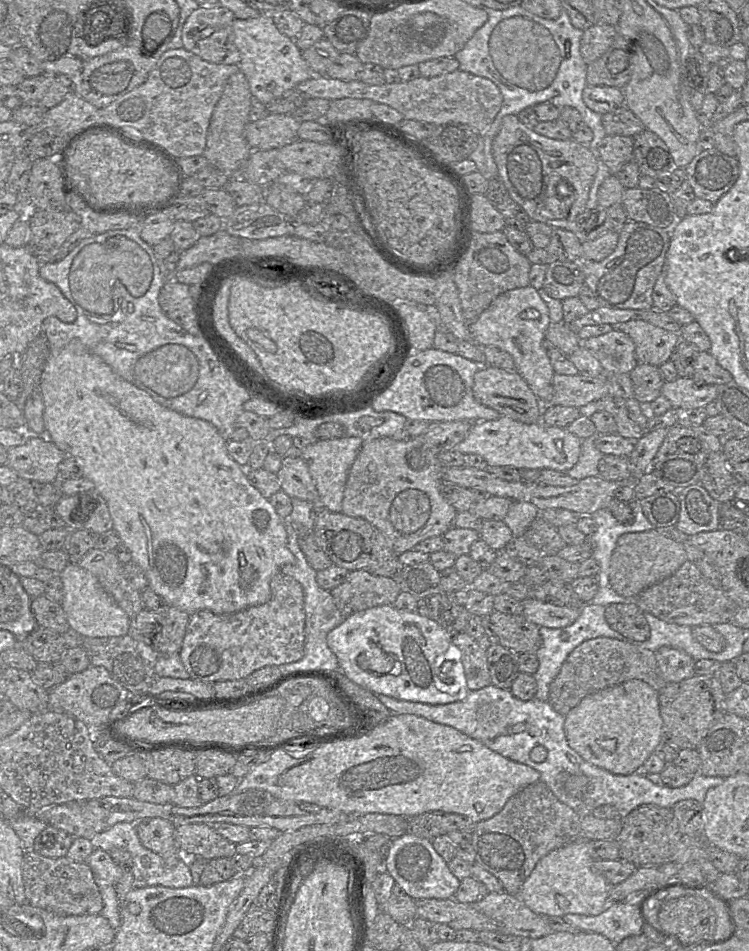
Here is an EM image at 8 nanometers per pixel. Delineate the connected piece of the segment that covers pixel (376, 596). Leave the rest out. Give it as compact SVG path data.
M363 570L349 571L345 580L330 590L336 607L344 616L376 606L393 605L400 592L394 579Z

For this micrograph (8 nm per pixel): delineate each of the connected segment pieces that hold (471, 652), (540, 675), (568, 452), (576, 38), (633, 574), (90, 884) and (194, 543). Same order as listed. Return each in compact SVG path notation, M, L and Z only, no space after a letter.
M468 633L452 637L452 643L461 652L466 685L469 691L479 690L491 684L485 647L479 645Z
M586 603L580 609L578 618L571 625L563 628L539 627L542 644L536 651L538 669L533 674L537 683L537 692L535 694L536 699L540 701L548 701L550 684L558 675L567 656L582 642L597 637L615 638L628 642L626 638L608 625L604 612L605 606Z
M506 416L474 422L466 438L453 450L481 456L488 467L516 469L553 469L566 472L578 461L582 440L566 428L545 425L542 421L527 424Z
M521 6L504 10L487 11L487 21L454 56L459 62L460 70L488 78L498 86L503 96L501 109L494 121L484 132L480 132L484 143L485 177L488 180L493 176L498 176L498 168L492 156L492 142L505 116L510 114L518 115L522 110L528 107L535 107L540 103L551 103L558 108L573 107L580 112L585 124L590 127L593 132L593 139L588 146L597 158L597 172L589 192L587 210L594 210L599 207L598 189L603 181L611 174L607 166L598 156L598 144L606 136L605 129L602 125L602 115L590 110L582 98L583 90L588 85L586 81L587 64L580 52L583 30L577 29L572 25L565 9L561 10L559 17L556 19L541 18Z
M659 529L623 534L617 540L611 557L609 583L617 594L637 597L646 588L673 575L687 560L684 543Z
M25 850L22 861L22 881L26 903L57 915L100 914L103 901L95 876L86 863L76 863L66 856L47 858L35 851Z
M72 340L60 351L52 352L44 366L38 388L41 391L44 402L43 418L46 437L48 437L66 455L73 456L81 465L83 477L91 480L95 484L96 493L102 496L108 504L109 512L113 520L113 529L118 532L118 535L121 538L121 543L124 543L131 552L132 561L136 562L144 570L149 580L149 587L152 590L154 590L158 595L162 596L170 606L188 612L189 614L193 614L194 612L197 612L199 610L209 610L216 614L232 614L244 610L248 607L261 605L269 601L271 597L271 579L274 575L280 572L281 568L284 565L293 564L295 562L295 557L287 546L287 520L281 519L275 511L274 507L271 505L269 499L263 497L262 494L253 485L251 485L246 477L245 467L241 467L229 456L226 449L226 441L219 434L215 426L205 420L184 416L163 407L162 405L154 401L146 391L136 387L135 385L131 384L130 382L126 381L118 374L116 374L108 364L106 364L100 357L89 351L79 340Z

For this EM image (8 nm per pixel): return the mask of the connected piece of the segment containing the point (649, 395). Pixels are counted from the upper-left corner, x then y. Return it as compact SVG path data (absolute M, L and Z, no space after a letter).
M638 363L630 372L634 398L640 403L651 403L662 393L665 379L657 366Z

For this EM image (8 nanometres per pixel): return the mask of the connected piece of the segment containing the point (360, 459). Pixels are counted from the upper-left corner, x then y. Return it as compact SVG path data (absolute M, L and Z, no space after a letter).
M423 436L363 441L348 473L342 513L367 520L401 554L453 527L457 511L441 494L442 483L443 466L437 453L423 444Z

